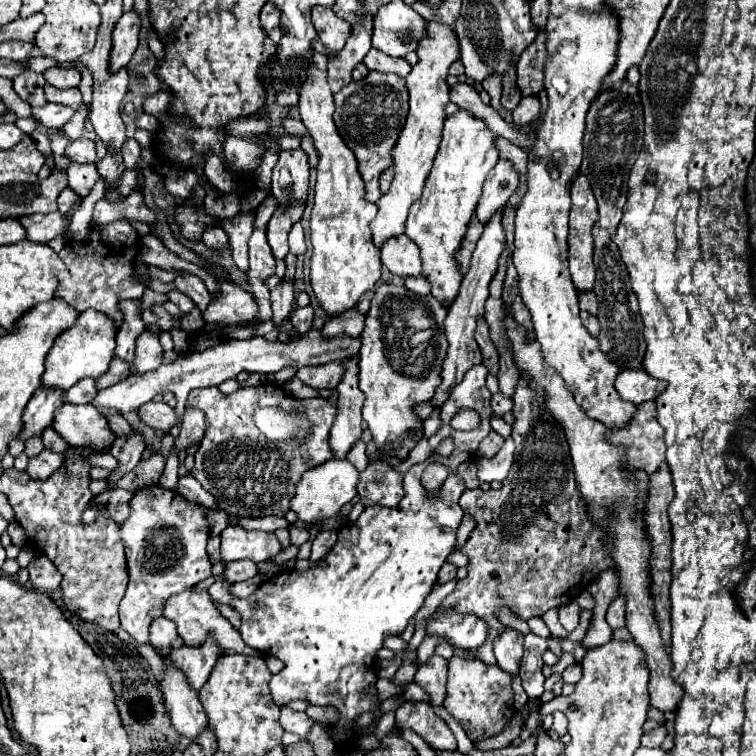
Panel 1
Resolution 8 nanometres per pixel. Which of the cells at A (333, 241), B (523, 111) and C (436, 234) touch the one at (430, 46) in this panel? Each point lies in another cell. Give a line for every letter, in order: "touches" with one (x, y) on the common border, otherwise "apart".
A: touches (370, 227)
B: apart
C: touches (427, 175)

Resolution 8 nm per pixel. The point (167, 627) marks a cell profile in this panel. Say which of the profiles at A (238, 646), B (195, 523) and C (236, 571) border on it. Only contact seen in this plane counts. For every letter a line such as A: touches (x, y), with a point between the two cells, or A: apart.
A: touches (175, 624)
B: touches (150, 625)
C: apart

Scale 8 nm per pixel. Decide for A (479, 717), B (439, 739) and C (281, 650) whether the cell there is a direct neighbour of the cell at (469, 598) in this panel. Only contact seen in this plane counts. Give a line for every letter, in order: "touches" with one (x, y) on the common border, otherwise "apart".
A: touches (485, 662)
B: apart
C: touches (459, 502)

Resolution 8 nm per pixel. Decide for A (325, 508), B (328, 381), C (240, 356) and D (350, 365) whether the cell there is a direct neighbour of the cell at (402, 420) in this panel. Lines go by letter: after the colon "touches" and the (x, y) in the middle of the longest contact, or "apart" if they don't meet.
A: apart
B: apart
C: touches (360, 346)
D: touches (361, 391)

